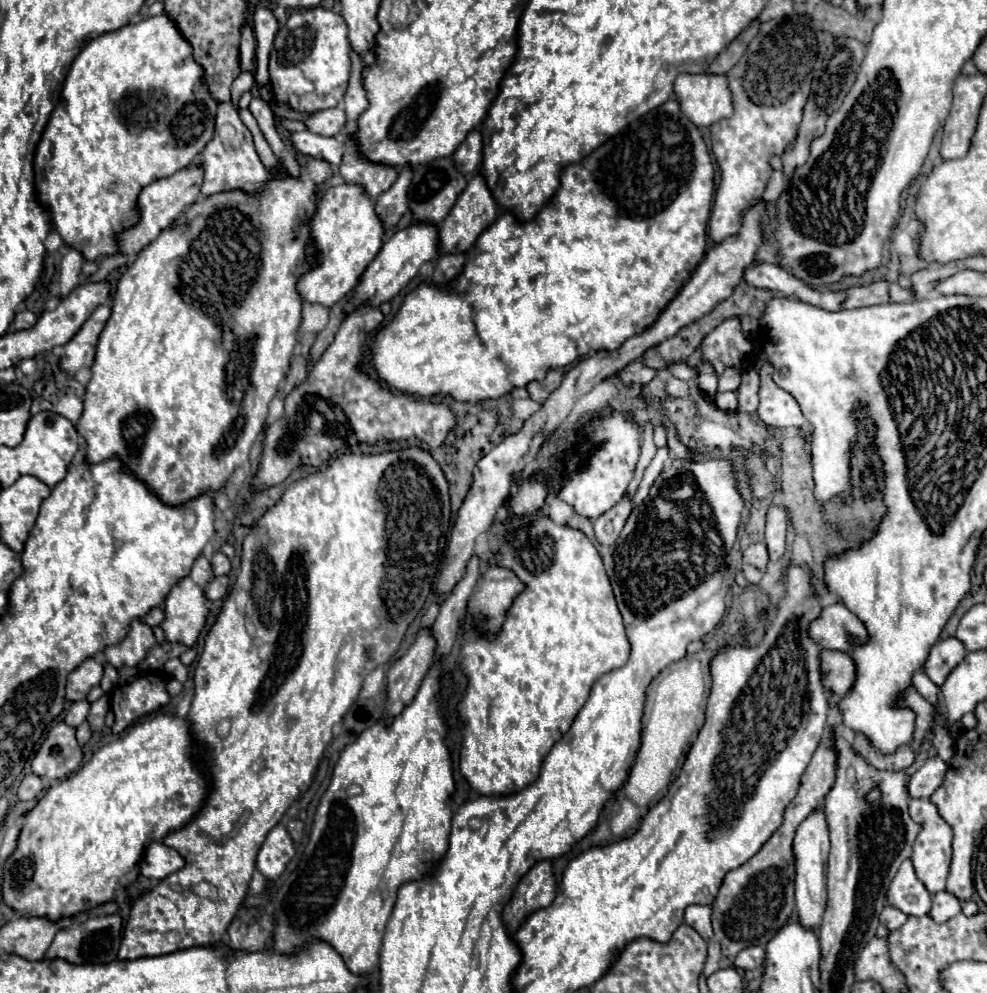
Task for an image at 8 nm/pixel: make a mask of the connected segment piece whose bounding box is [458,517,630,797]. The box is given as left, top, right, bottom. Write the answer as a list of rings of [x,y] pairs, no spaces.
[[[540,517],[532,525],[510,535],[500,547],[496,561],[512,569],[526,583],[526,589],[514,599],[502,631],[494,641],[488,641],[480,633],[472,633],[464,639],[462,669],[470,683],[458,705],[464,721],[460,771],[474,791],[492,797],[512,795],[538,779],[544,757],[572,725],[596,679],[612,669],[620,669],[630,655],[630,641],[610,579],[596,547],[582,531]]]

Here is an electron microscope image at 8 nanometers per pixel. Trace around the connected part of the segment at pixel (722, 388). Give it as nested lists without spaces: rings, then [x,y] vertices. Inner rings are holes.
[[[726,371],[720,381],[718,381],[718,391],[720,393],[726,393],[726,391],[736,391],[740,385],[740,371],[734,373],[734,371]]]

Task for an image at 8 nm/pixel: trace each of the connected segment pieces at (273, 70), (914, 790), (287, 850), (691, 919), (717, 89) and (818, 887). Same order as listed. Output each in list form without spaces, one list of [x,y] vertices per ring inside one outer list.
[[[324,7],[294,11],[286,25],[278,31],[274,51],[270,53],[270,89],[274,101],[300,113],[320,113],[336,107],[348,89],[348,49],[348,27],[342,15]]]
[[[938,755],[928,757],[926,763],[910,779],[908,785],[910,797],[930,797],[942,783],[944,773],[946,773],[946,763]]]
[[[276,825],[264,839],[258,857],[256,857],[256,869],[266,879],[276,879],[288,865],[288,861],[294,857],[294,841],[290,839],[284,825]]]
[[[690,905],[684,913],[684,921],[692,929],[696,929],[704,941],[708,941],[712,937],[710,917],[712,917],[712,907],[710,905]]]
[[[680,73],[674,83],[674,93],[688,119],[698,127],[710,127],[732,115],[732,91],[726,75]]]
[[[822,807],[814,809],[796,829],[794,837],[794,867],[796,867],[796,913],[802,925],[806,927],[820,927],[820,919],[826,907],[826,871],[828,871],[828,825]]]

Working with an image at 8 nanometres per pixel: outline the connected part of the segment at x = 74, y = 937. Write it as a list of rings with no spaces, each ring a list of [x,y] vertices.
[[[106,915],[106,917],[86,917],[84,921],[60,929],[48,947],[44,959],[64,959],[74,965],[86,965],[86,963],[112,963],[116,961],[118,947],[122,939],[122,917],[120,915]]]

